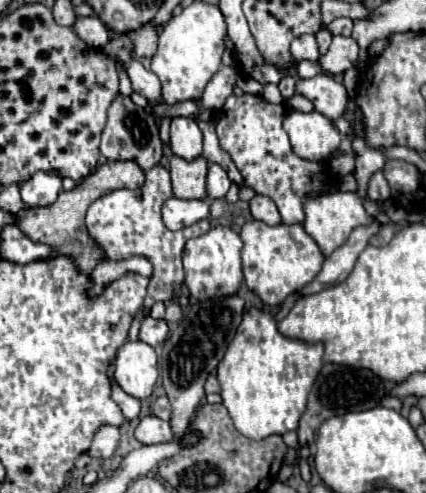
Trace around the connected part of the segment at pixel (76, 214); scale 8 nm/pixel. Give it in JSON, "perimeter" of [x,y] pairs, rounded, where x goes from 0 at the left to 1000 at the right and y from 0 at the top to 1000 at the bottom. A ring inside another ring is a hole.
{"perimeter":[[[315,325],[244,329],[239,337],[225,341],[225,349],[216,349],[207,361],[188,365],[183,377],[169,389],[141,389],[136,406],[127,414],[47,426],[38,434],[38,454],[75,491],[108,495],[136,515],[160,515],[160,523],[169,523],[178,544],[192,556],[211,560],[216,548],[225,544],[225,535],[239,527],[239,519],[235,519],[235,503],[225,503],[225,495],[216,495],[216,487],[207,487],[207,471],[197,462],[197,434],[202,434],[207,418],[225,402],[235,402],[235,398],[244,398],[244,394],[254,394],[263,385],[329,381],[333,373],[338,373],[338,349]]]}

